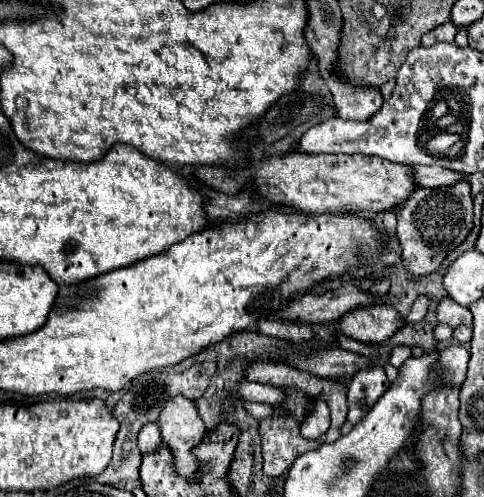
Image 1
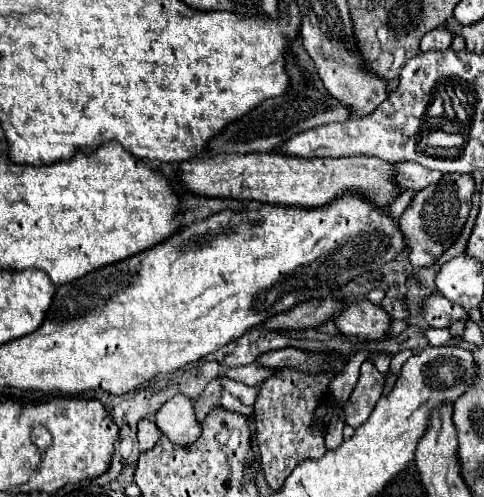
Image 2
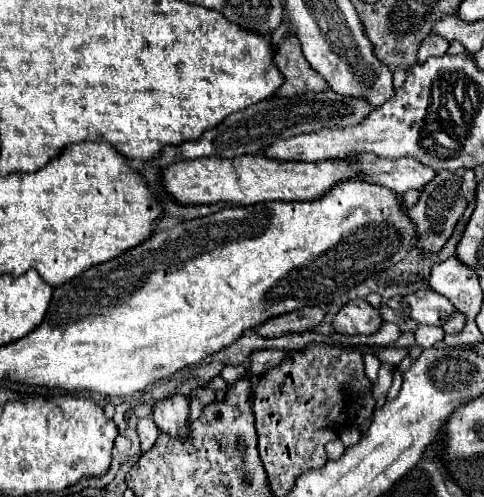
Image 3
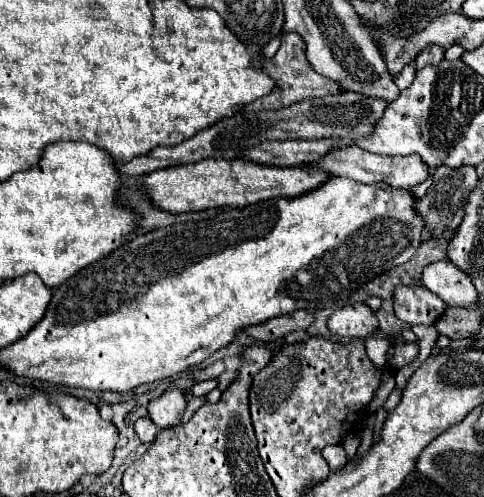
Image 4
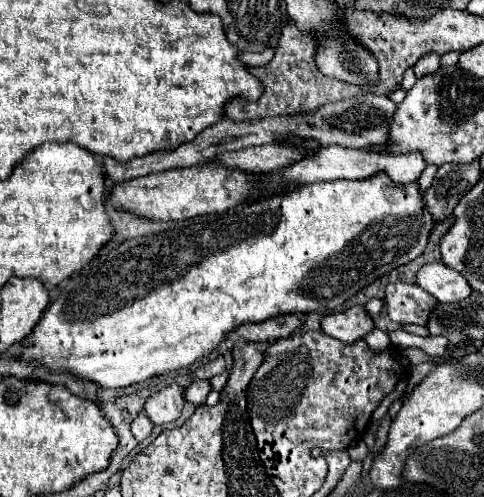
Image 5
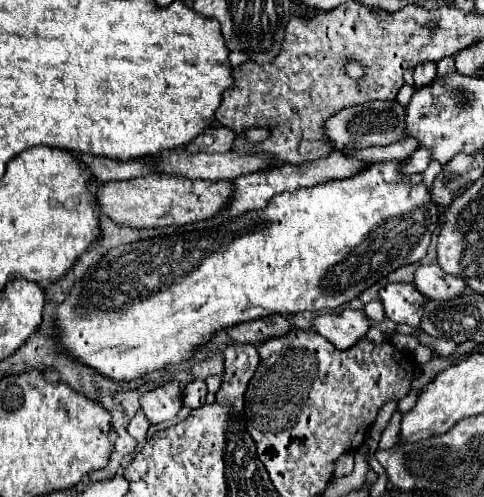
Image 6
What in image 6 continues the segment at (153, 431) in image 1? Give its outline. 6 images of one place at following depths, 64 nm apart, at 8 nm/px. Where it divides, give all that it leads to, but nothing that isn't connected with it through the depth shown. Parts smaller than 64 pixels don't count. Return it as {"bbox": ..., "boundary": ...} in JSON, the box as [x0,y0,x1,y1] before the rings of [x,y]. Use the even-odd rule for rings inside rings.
{"bbox":[128,410,150,440],"boundary":[[[138,410],[136,412],[136,416],[130,420],[130,424],[128,424],[128,434],[134,438],[134,440],[144,440],[146,436],[148,436],[148,428],[150,428],[150,422],[146,420],[146,416],[144,416],[144,412],[142,410]]]}

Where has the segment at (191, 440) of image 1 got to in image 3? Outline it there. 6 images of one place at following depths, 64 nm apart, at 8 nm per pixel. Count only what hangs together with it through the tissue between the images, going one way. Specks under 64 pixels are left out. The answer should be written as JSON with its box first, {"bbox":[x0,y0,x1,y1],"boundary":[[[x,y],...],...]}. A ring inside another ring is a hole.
{"bbox":[152,394,188,436],"boundary":[[[182,394],[168,396],[160,400],[152,408],[152,420],[162,432],[170,436],[186,436],[188,434],[188,398]]]}

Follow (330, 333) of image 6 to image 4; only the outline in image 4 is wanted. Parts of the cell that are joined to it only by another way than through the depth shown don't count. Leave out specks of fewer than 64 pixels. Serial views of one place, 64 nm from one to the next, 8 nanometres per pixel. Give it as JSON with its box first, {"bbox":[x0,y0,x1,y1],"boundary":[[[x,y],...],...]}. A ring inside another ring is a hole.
{"bbox":[328,302,378,338],"boundary":[[[356,302],[336,310],[328,318],[328,330],[344,338],[366,338],[378,330],[378,320],[366,304]]]}

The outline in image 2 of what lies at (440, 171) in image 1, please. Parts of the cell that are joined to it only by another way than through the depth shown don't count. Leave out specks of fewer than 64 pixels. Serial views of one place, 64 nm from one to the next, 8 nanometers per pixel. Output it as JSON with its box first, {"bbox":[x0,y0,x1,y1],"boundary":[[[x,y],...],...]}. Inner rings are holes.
{"bbox":[394,162,444,190],"boundary":[[[398,162],[394,164],[396,168],[396,176],[394,176],[394,184],[400,190],[422,190],[428,184],[434,184],[436,180],[440,180],[440,176],[444,176],[442,172],[424,168],[420,164],[412,164],[412,162]]]}

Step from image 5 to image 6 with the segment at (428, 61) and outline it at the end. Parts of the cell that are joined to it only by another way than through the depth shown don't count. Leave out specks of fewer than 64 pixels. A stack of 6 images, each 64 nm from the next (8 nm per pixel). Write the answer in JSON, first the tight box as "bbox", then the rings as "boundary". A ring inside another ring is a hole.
{"bbox":[414,64,436,88],"boundary":[[[418,64],[414,68],[414,88],[424,88],[436,78],[436,64]]]}

